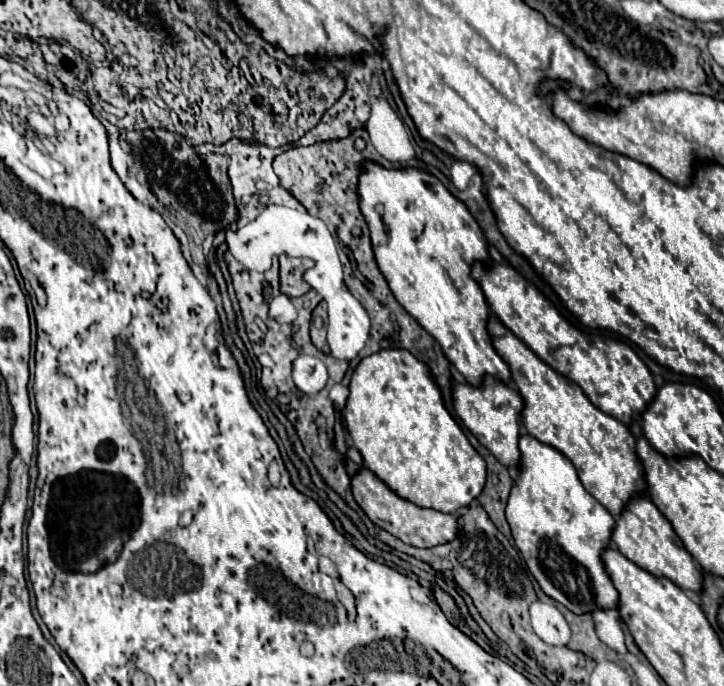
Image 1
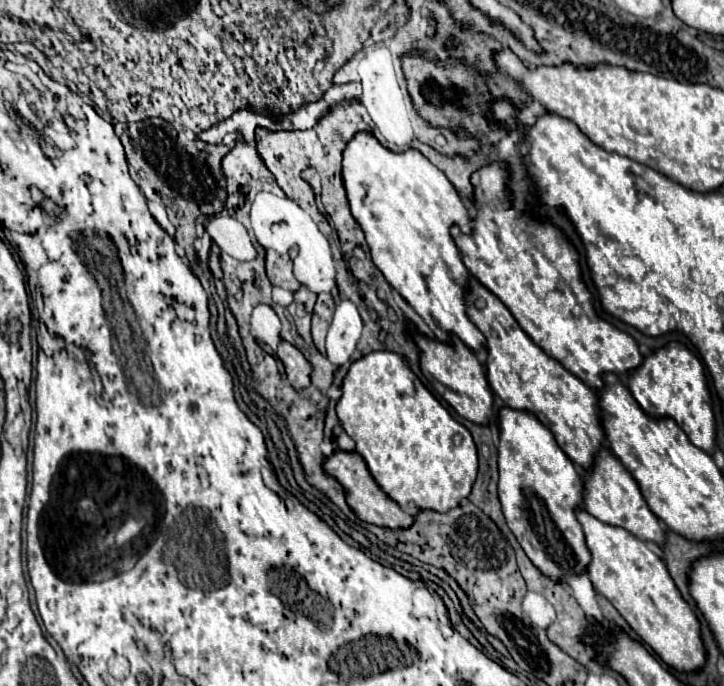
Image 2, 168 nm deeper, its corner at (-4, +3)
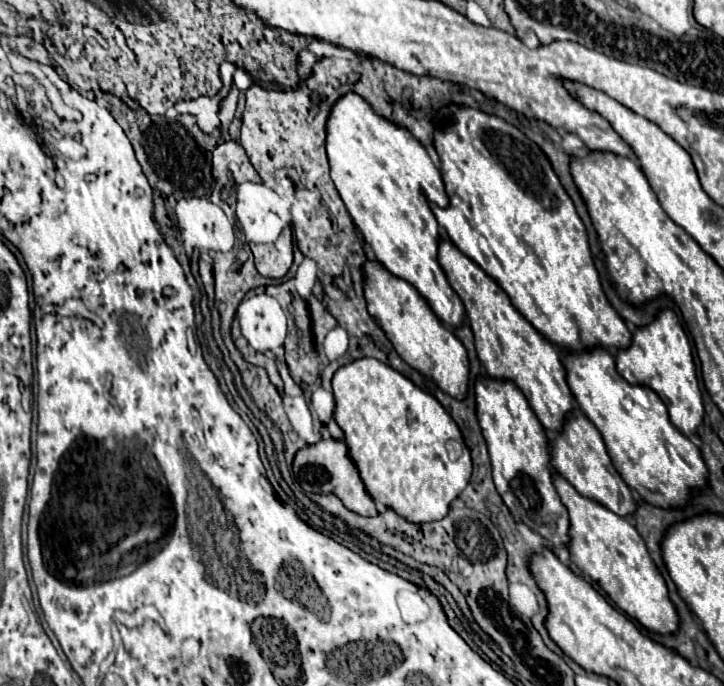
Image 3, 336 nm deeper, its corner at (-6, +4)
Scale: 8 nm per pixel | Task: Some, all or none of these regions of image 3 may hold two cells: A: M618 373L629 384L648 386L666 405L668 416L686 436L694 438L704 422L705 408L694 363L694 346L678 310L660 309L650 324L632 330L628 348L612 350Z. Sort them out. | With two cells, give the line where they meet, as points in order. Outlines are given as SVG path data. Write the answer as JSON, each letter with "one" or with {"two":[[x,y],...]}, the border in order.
{"A":"one"}

